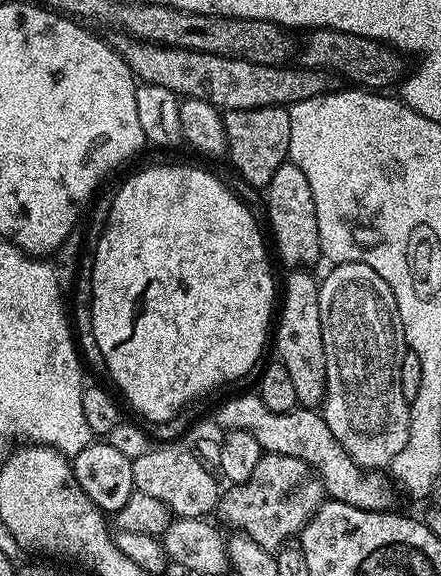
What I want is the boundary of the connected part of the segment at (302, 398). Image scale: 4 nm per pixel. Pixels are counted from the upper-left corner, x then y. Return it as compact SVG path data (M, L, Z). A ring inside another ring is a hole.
M294 268L286 278L286 287L280 290L280 309L276 314L276 325L272 330L272 346L278 349L277 361L288 368L292 385L298 397L298 406L302 408L318 408L326 398L326 361L324 360L324 332L320 328L320 285L319 279L310 275L306 268Z

